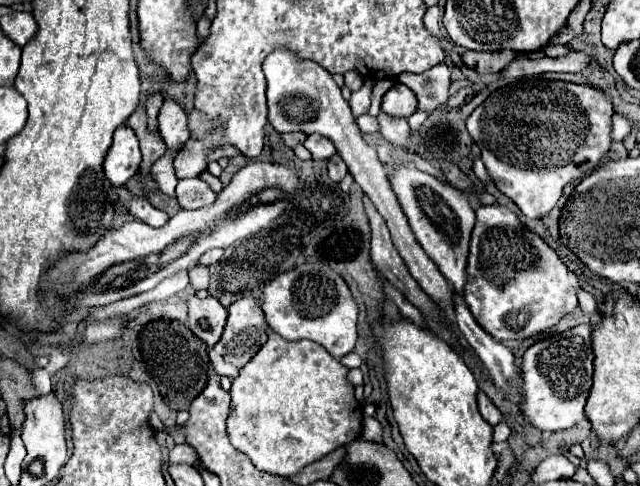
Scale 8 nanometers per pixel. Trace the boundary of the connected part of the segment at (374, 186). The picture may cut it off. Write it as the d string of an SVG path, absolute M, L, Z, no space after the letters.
M277 47L273 53L267 55L263 61L263 73L267 77L267 105L269 105L269 123L279 133L293 133L301 131L305 135L319 133L333 141L335 149L339 151L341 159L347 163L349 173L359 183L359 187L365 191L365 195L375 203L377 211L385 217L387 227L391 231L391 239L403 257L409 273L417 279L421 289L435 301L453 303L453 289L437 269L437 265L425 255L421 245L417 243L405 213L401 211L401 205L389 185L387 173L377 157L377 151L369 147L363 141L363 135L353 119L349 103L343 99L339 85L333 81L333 75L317 65L311 59L301 59L299 55L291 53L287 47Z

